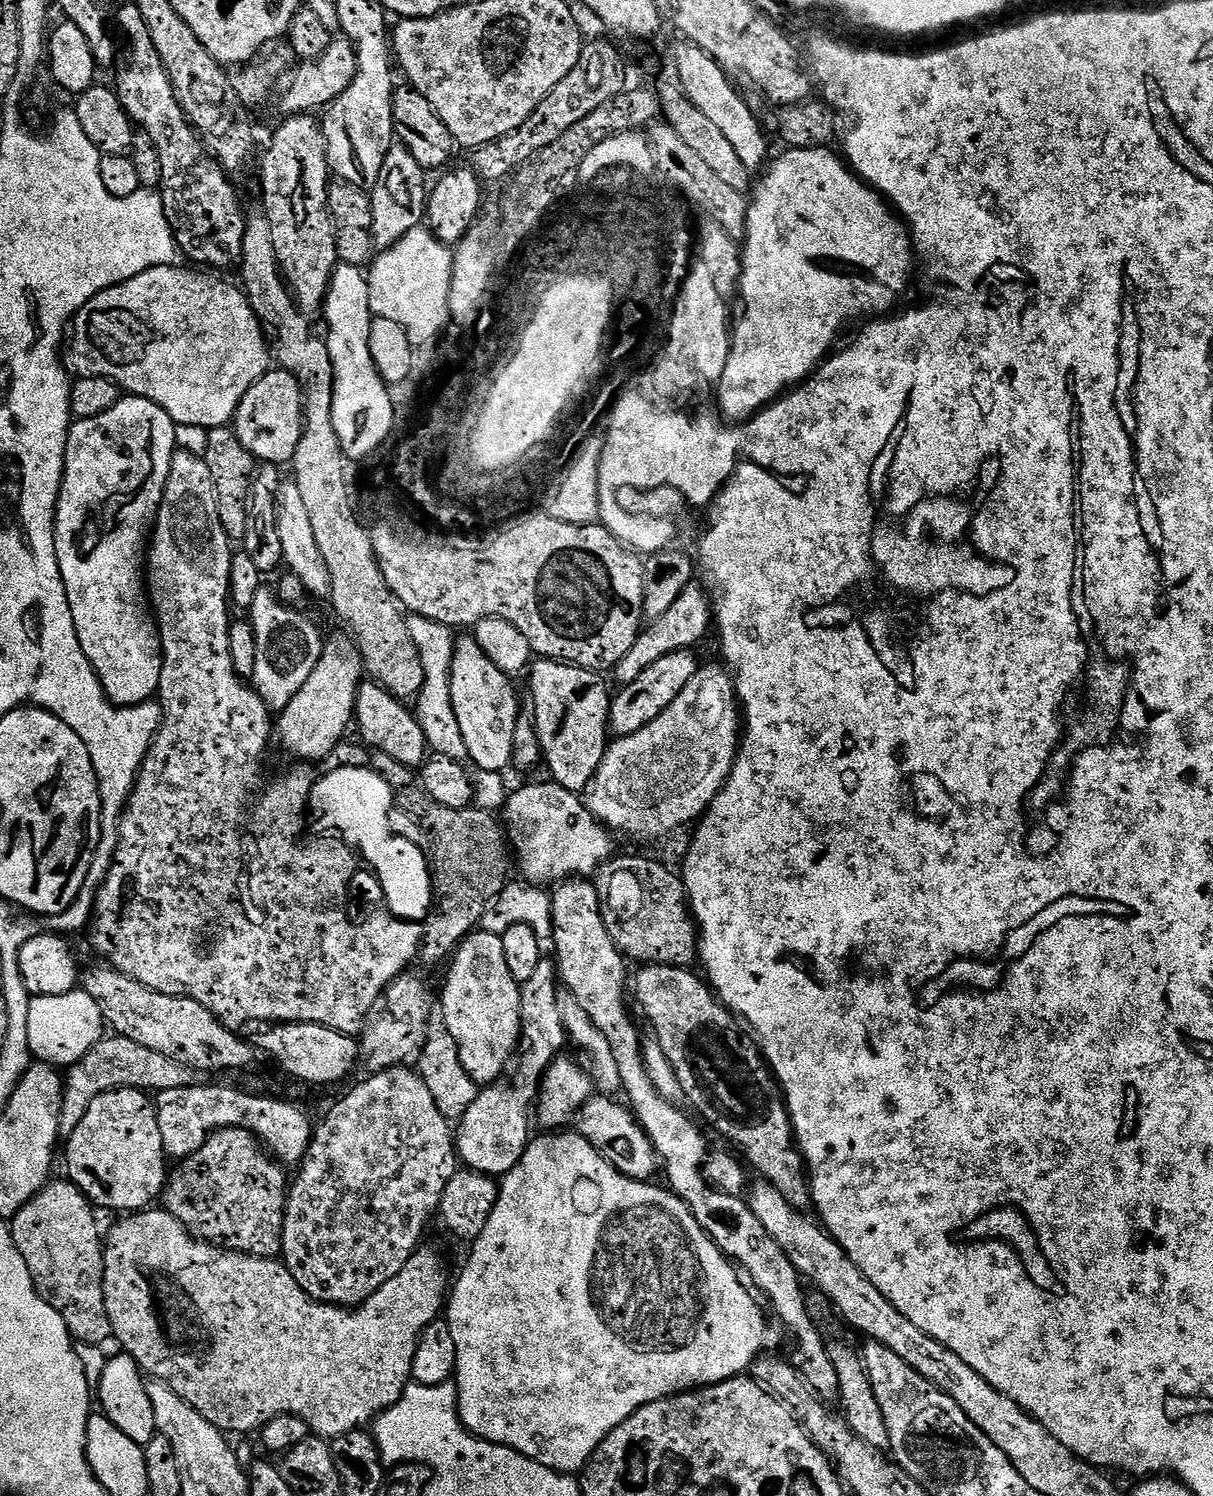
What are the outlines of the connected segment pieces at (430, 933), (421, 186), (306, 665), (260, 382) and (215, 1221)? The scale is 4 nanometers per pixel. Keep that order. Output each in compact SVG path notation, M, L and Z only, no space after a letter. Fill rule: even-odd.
M412 784L395 789L395 803L428 831L426 853L432 874L434 907L424 924L419 959L438 964L447 961L458 945L477 931L486 906L490 906L509 883L510 844L501 821L493 813L475 806L465 809L442 806L426 795L423 788Z
M393 146L382 162L380 177L370 189L372 201L372 242L377 249L387 250L410 230L421 227L426 220L426 205L430 191L429 181L424 181L426 169L414 162L414 154L403 146Z
M262 586L250 609L250 623L257 642L256 665L250 684L276 714L284 711L290 698L302 690L306 678L314 674L314 666L318 666L326 643L326 636L320 633L319 626L306 613L296 608L287 608L283 604L285 601L280 600L276 600L268 586Z
M269 370L265 376L258 378L254 386L246 390L242 402L236 407L234 431L238 442L245 447L256 462L265 460L268 464L284 465L291 462L298 450L300 436L304 433L304 390L300 379L283 370Z
M224 1128L220 1132L213 1132L211 1138L198 1151L190 1154L185 1160L179 1161L175 1167L176 1169L173 1172L171 1169L164 1185L162 1193L163 1207L174 1218L178 1218L178 1222L182 1222L192 1236L195 1236L197 1240L205 1240L208 1244L213 1244L215 1248L226 1248L229 1252L244 1252L248 1256L267 1256L269 1258L276 1258L281 1255L282 1233L290 1191L290 1176L284 1173L287 1171L265 1151L260 1141L251 1132L246 1131L244 1128Z

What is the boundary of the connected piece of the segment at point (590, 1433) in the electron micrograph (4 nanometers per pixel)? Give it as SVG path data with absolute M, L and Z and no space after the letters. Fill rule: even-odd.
M556 1130L551 1134L540 1135L544 1136L538 1137L539 1135L537 1135L535 1138L529 1139L528 1149L522 1154L520 1161L499 1181L500 1193L498 1194L498 1202L490 1214L490 1222L486 1222L486 1230L482 1230L479 1238L471 1241L470 1248L472 1248L472 1253L469 1254L468 1261L465 1262L464 1269L460 1272L460 1277L457 1280L455 1277L454 1283L450 1288L450 1295L446 1300L446 1319L450 1326L450 1335L454 1338L454 1346L458 1350L456 1375L454 1377L454 1385L456 1384L454 1403L457 1412L460 1414L461 1422L464 1423L465 1428L472 1435L488 1440L492 1444L501 1444L507 1448L512 1448L518 1454L522 1454L526 1458L530 1458L555 1472L579 1474L588 1465L588 1460L594 1454L594 1450L598 1450L600 1443L618 1426L622 1426L622 1422L626 1422L626 1418L630 1418L630 1414L634 1414L638 1409L650 1402L661 1400L663 1396L675 1396L678 1392L687 1392L706 1384L717 1384L723 1380L731 1380L733 1376L747 1373L751 1369L753 1362L759 1360L762 1354L767 1353L771 1349L768 1347L775 1342L776 1336L772 1333L771 1326L768 1325L769 1317L767 1315L764 1317L760 1313L760 1308L756 1305L757 1297L750 1291L749 1285L742 1279L741 1273L737 1271L732 1261L722 1254L722 1250L718 1250L718 1246L706 1234L706 1230L702 1230L702 1226L698 1226L698 1222L694 1218L692 1211L686 1206L686 1202L682 1202L682 1198L678 1198L675 1192L664 1186L659 1188L656 1182L635 1180L626 1174L622 1174L614 1166L610 1166L610 1162L606 1162L606 1158L602 1158L602 1154L598 1154L598 1150L594 1150L594 1146L590 1146L590 1142L586 1142L579 1131Z

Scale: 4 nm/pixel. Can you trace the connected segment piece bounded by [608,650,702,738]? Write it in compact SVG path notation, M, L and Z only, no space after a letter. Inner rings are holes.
M692 650L666 654L666 658L658 658L658 662L646 666L646 670L642 670L642 674L634 678L634 682L623 685L619 689L620 693L617 691L612 697L608 719L611 735L619 738L638 734L638 730L650 726L650 722L654 722L654 718L658 718L658 714L662 714L662 710L666 710L666 706L670 706L670 702L678 698L678 694L682 694L686 682L690 682L690 678L694 678L700 671L702 664L701 661L696 661L696 654Z

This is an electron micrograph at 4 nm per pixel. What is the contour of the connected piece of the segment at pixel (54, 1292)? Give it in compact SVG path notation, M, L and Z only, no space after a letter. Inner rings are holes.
M56 1178L49 1182L38 1194L34 1194L34 1198L30 1198L30 1202L26 1202L26 1206L22 1206L22 1210L18 1210L16 1216L11 1217L10 1227L12 1229L12 1237L18 1246L18 1250L22 1254L22 1258L26 1258L26 1266L30 1266L30 1274L34 1278L34 1286L38 1290L38 1294L54 1310L58 1310L58 1314L62 1314L62 1318L68 1327L68 1333L71 1334L73 1341L82 1344L98 1344L104 1346L107 1345L107 1340L111 1341L113 1339L113 1335L110 1318L106 1314L106 1298L104 1297L104 1246L102 1243L102 1228L100 1232L100 1224L96 1221L95 1214L97 1215L93 1205L82 1194L82 1190L78 1190L76 1184L67 1178L61 1178L61 1180Z

